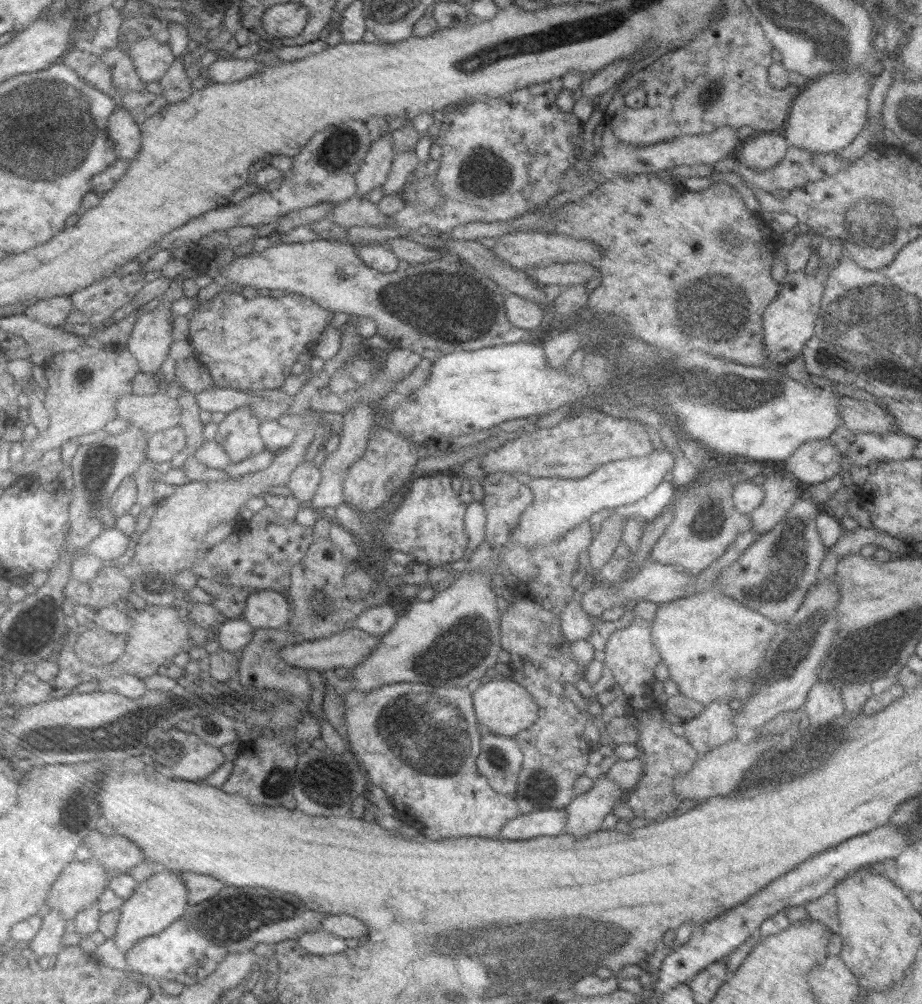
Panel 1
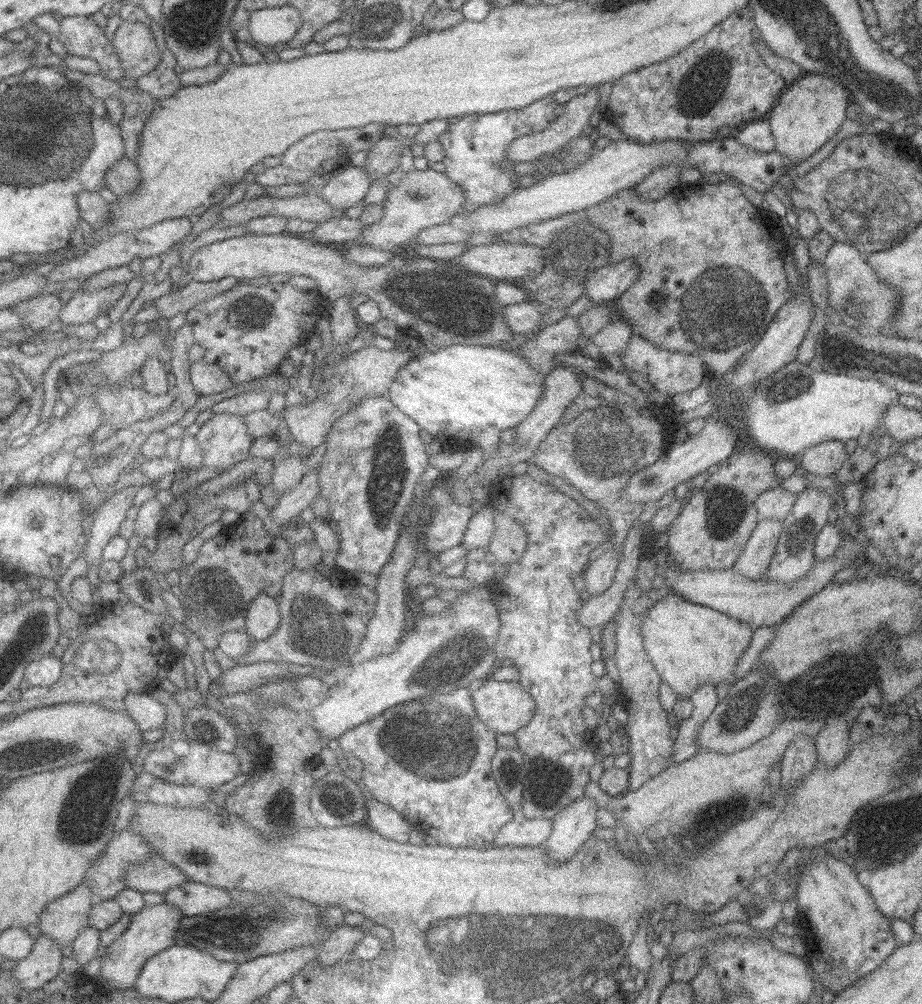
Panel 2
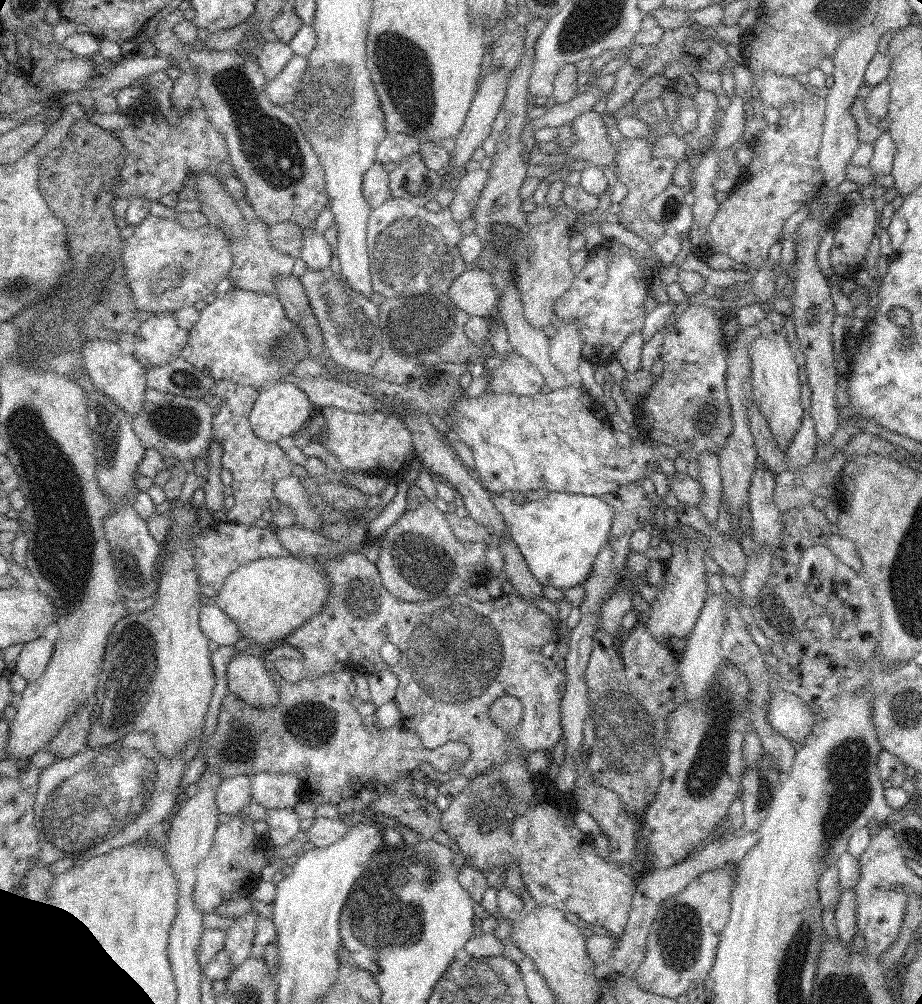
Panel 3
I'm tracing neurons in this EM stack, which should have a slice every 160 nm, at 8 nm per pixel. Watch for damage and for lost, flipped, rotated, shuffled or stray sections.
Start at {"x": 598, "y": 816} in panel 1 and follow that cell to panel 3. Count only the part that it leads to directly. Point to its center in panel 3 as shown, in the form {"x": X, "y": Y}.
{"x": 119, "y": 376}

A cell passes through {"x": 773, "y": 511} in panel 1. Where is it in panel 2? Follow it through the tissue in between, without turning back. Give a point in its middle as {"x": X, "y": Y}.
{"x": 754, "y": 559}

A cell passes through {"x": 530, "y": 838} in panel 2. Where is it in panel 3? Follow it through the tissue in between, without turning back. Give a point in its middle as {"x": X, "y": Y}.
{"x": 157, "y": 341}

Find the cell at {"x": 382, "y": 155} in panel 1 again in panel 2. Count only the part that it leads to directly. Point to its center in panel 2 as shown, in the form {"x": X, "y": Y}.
{"x": 349, "y": 187}

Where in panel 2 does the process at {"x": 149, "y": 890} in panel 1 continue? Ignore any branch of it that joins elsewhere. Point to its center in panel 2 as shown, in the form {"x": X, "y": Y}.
{"x": 151, "y": 930}

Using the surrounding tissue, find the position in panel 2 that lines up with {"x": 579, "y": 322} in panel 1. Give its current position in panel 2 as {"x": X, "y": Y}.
{"x": 593, "y": 333}

